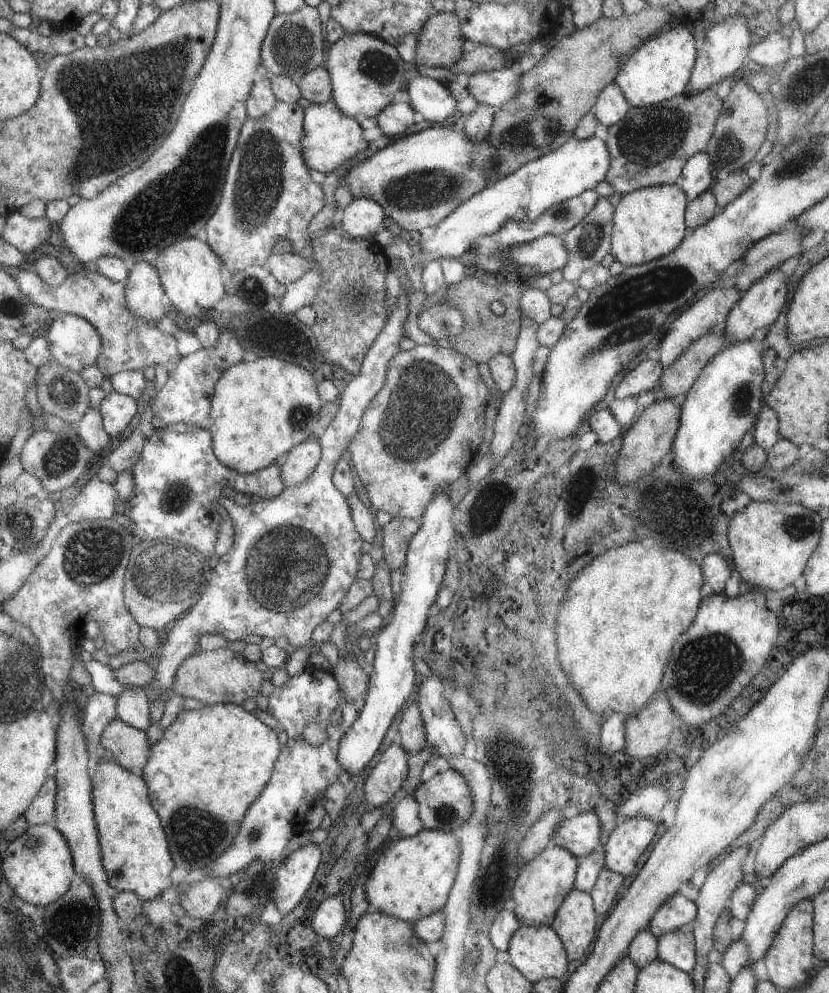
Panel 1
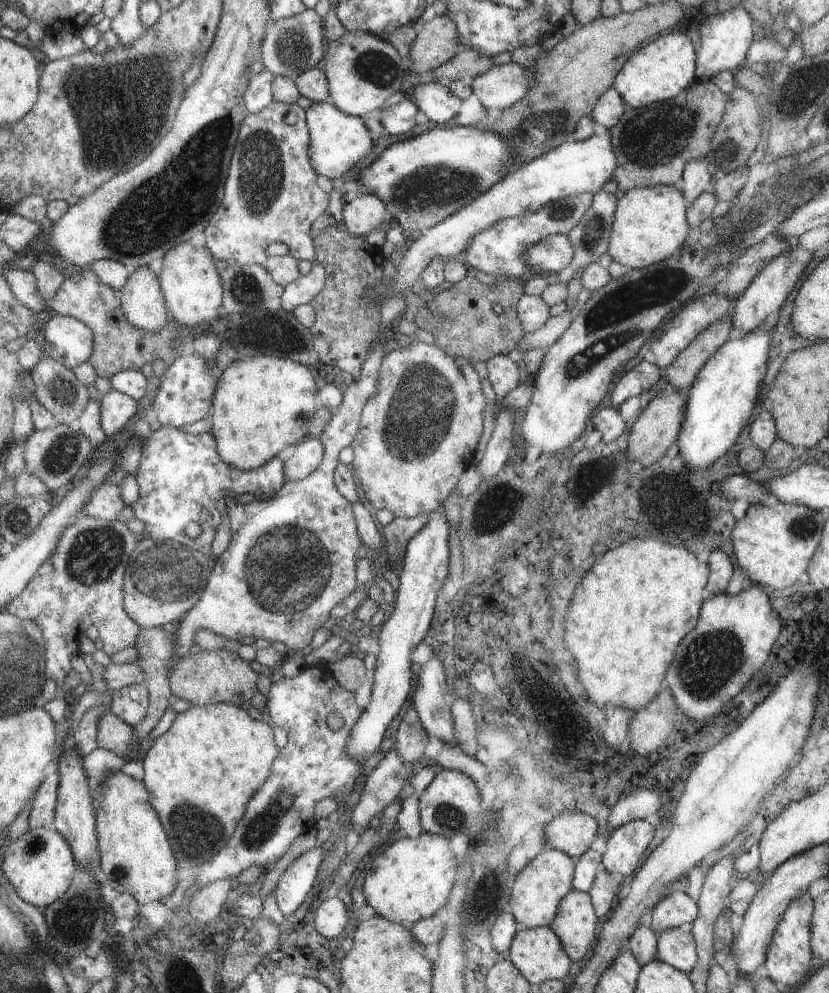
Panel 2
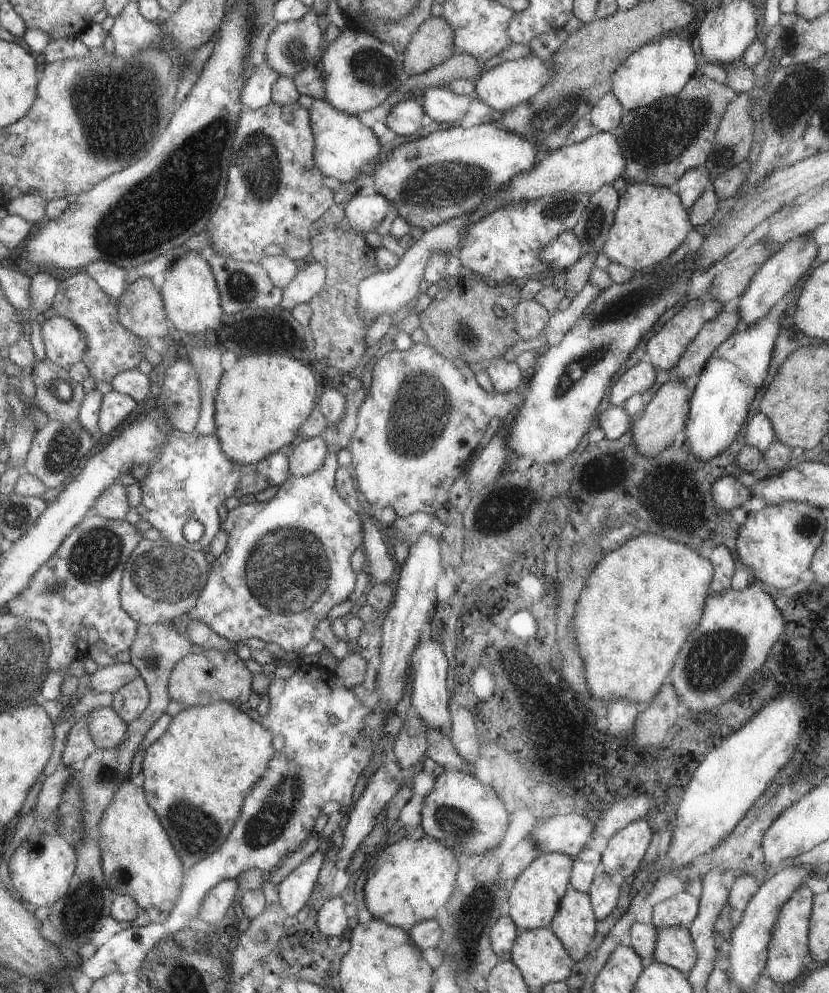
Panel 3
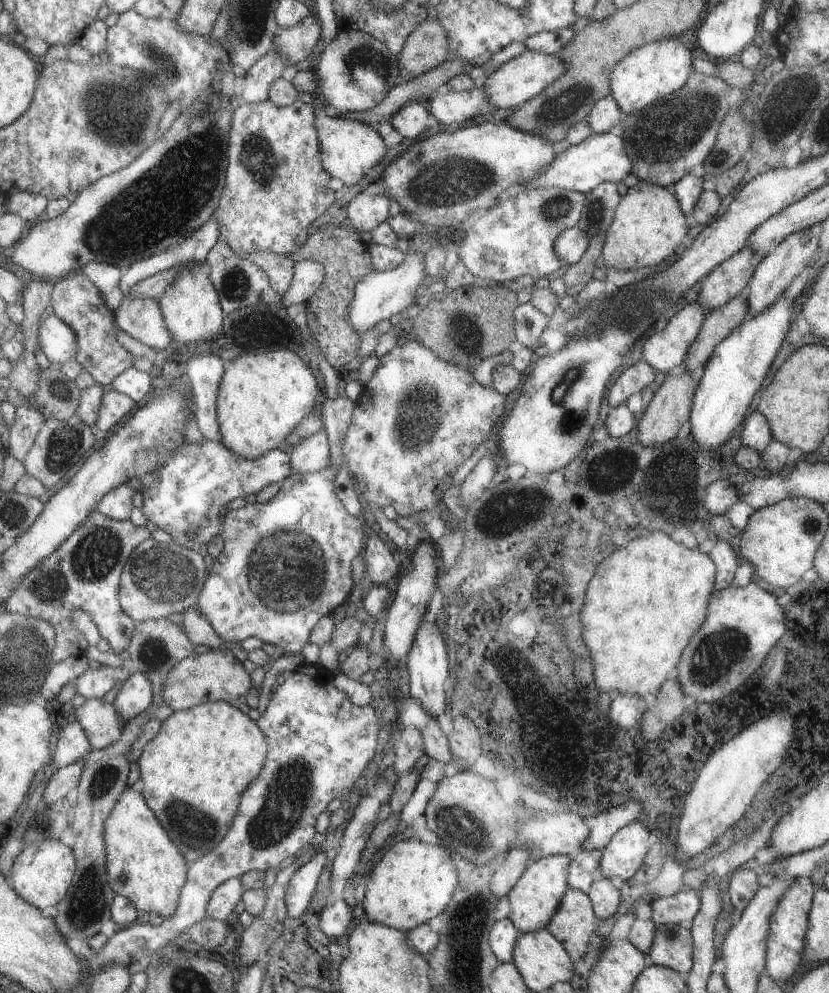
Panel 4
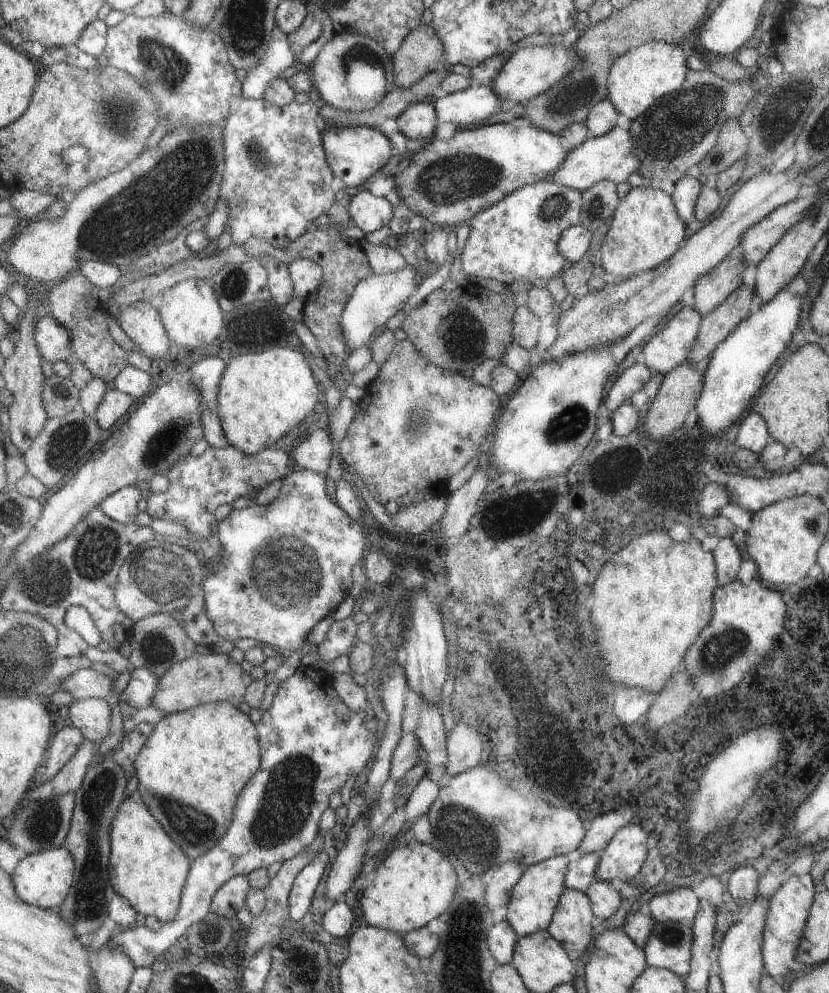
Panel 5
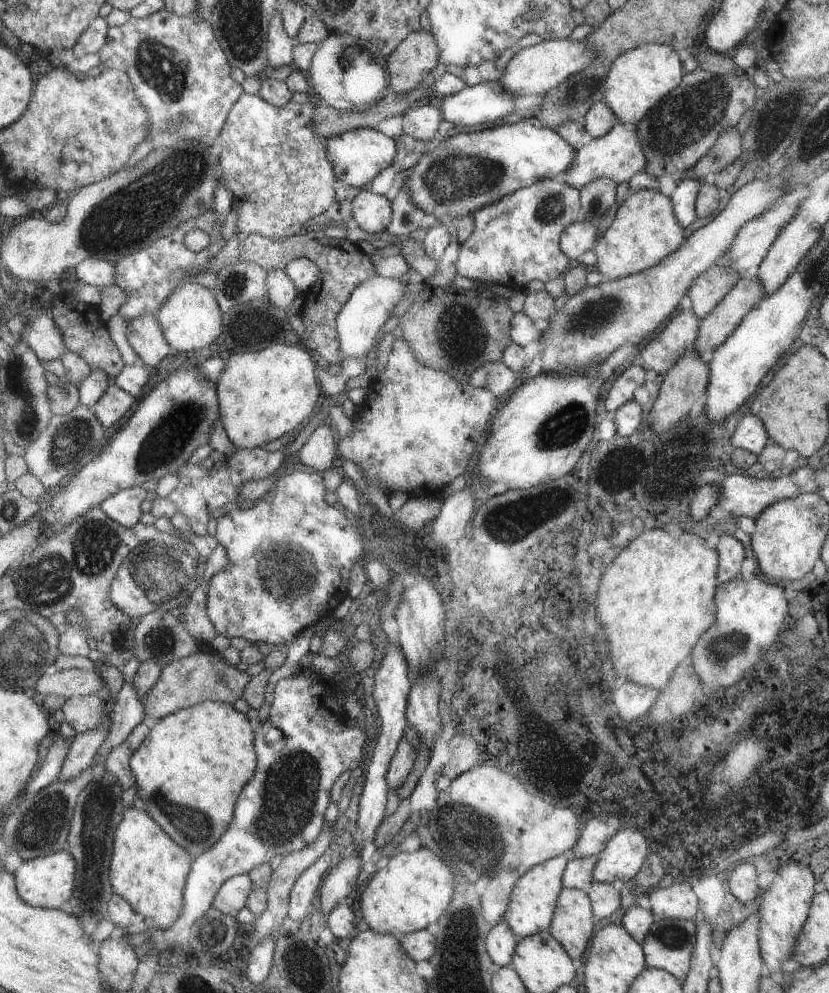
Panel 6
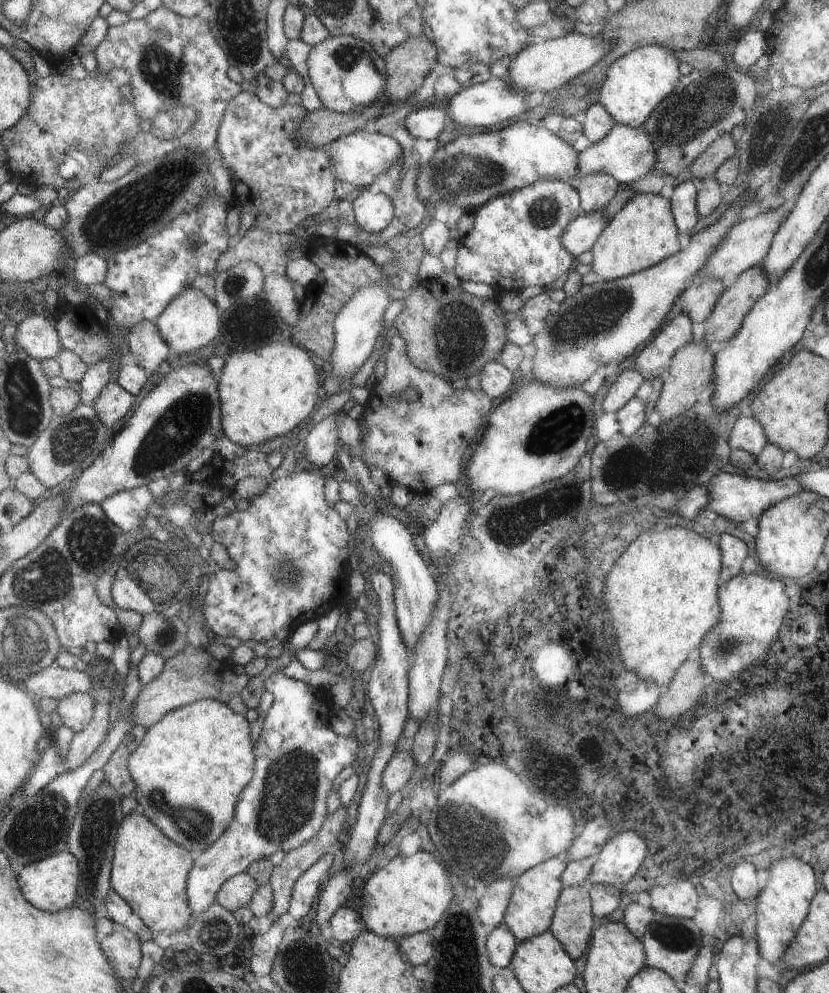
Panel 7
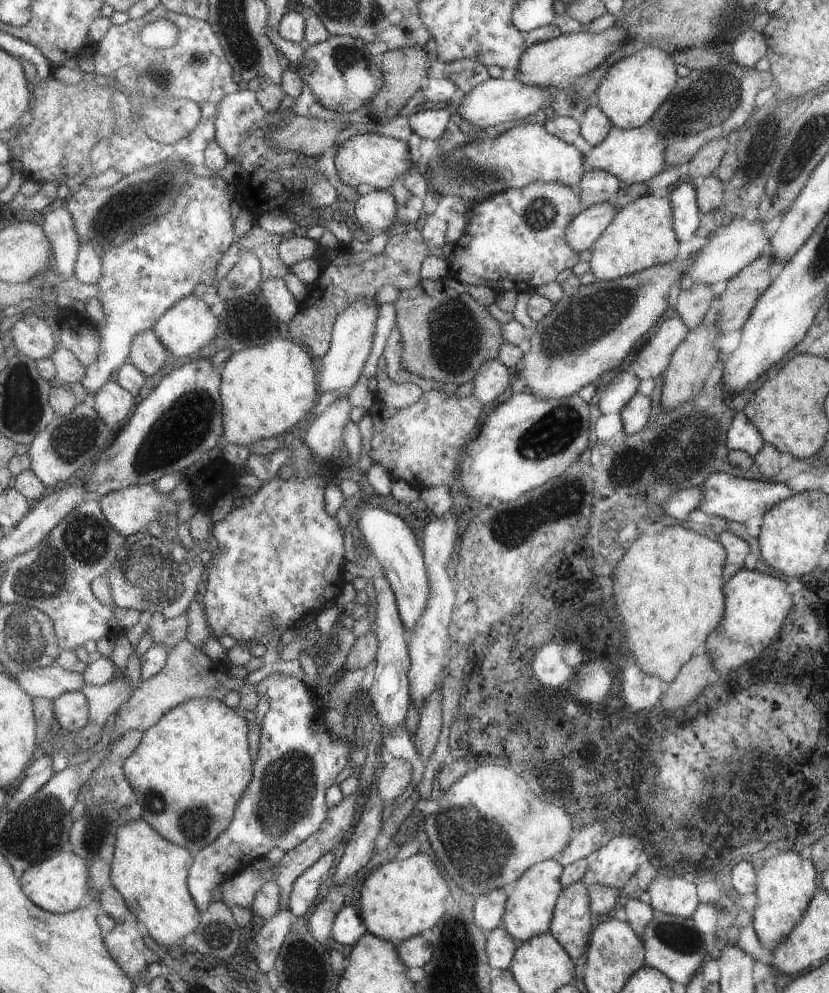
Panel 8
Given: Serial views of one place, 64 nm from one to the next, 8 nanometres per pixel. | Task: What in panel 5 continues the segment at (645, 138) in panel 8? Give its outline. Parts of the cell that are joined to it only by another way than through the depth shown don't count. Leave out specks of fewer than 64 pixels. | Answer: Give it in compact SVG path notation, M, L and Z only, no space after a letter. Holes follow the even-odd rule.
M615 125L609 132L596 137L589 136L581 144L568 151L561 164L558 164L558 167L550 174L549 180L562 187L581 192L603 179L617 185L624 182L629 174L637 170L638 160L632 153L632 140L628 130Z

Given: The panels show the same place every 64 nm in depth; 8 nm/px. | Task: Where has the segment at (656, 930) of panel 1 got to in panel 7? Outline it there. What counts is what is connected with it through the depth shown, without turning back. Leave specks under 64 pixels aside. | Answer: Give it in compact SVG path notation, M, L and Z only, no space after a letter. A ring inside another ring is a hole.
M685 880L653 884L648 890L650 908L670 917L691 919L698 903L698 892Z

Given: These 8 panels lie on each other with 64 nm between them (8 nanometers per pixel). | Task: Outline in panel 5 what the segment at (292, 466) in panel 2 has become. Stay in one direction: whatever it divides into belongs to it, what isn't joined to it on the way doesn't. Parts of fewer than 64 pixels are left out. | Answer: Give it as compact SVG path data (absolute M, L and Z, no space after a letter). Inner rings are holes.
M329 428L313 430L298 447L290 452L294 468L326 473L335 452L331 433Z

